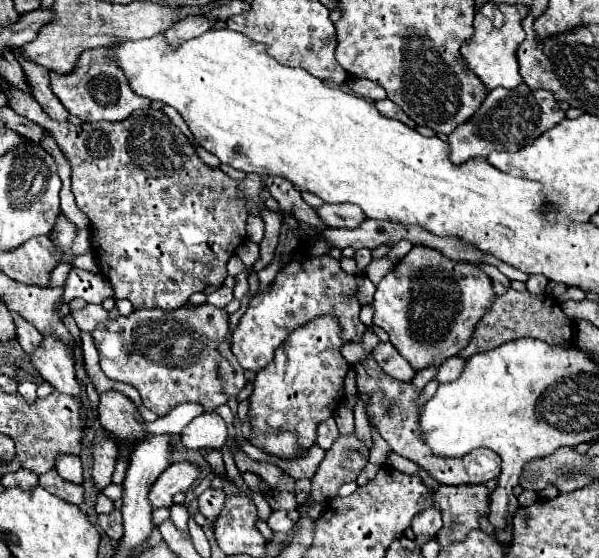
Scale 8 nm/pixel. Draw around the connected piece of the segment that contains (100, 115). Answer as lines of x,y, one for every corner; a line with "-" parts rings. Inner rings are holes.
93,48
93,50
83,52
83,56
79,58
79,62
77,62
75,70
71,70
71,74
49,72
53,94
61,100
61,104
65,106
65,110
69,114
81,118
83,122
99,122
99,120
119,122
123,118
129,118
131,112
145,110
151,104
151,100
137,96
131,90
129,78
123,74
123,70
117,64
113,64
109,60
111,60
109,48

